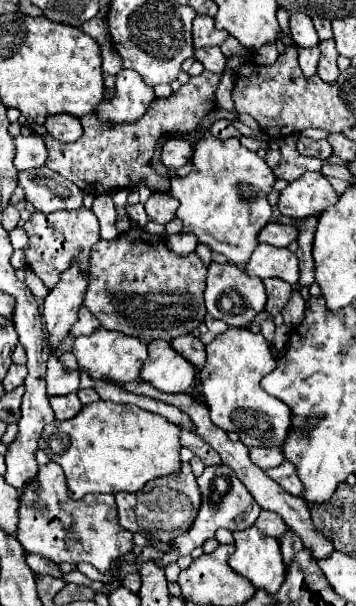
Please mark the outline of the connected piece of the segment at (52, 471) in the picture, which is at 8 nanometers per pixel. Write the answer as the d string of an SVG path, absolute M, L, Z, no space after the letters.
M58 464L38 466L30 488L20 496L18 508L18 540L26 552L48 558L56 564L88 562L100 572L106 572L114 558L132 552L132 532L118 524L114 494L84 496L84 500L72 500L64 472Z

